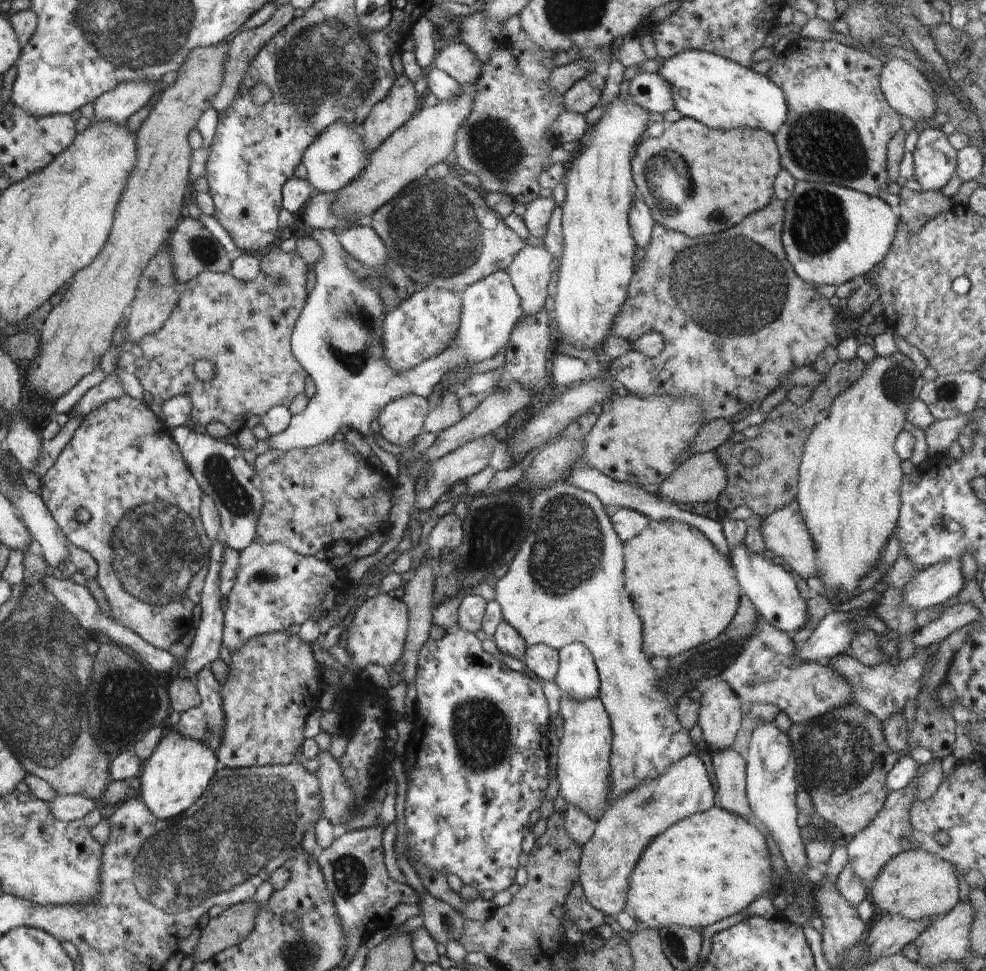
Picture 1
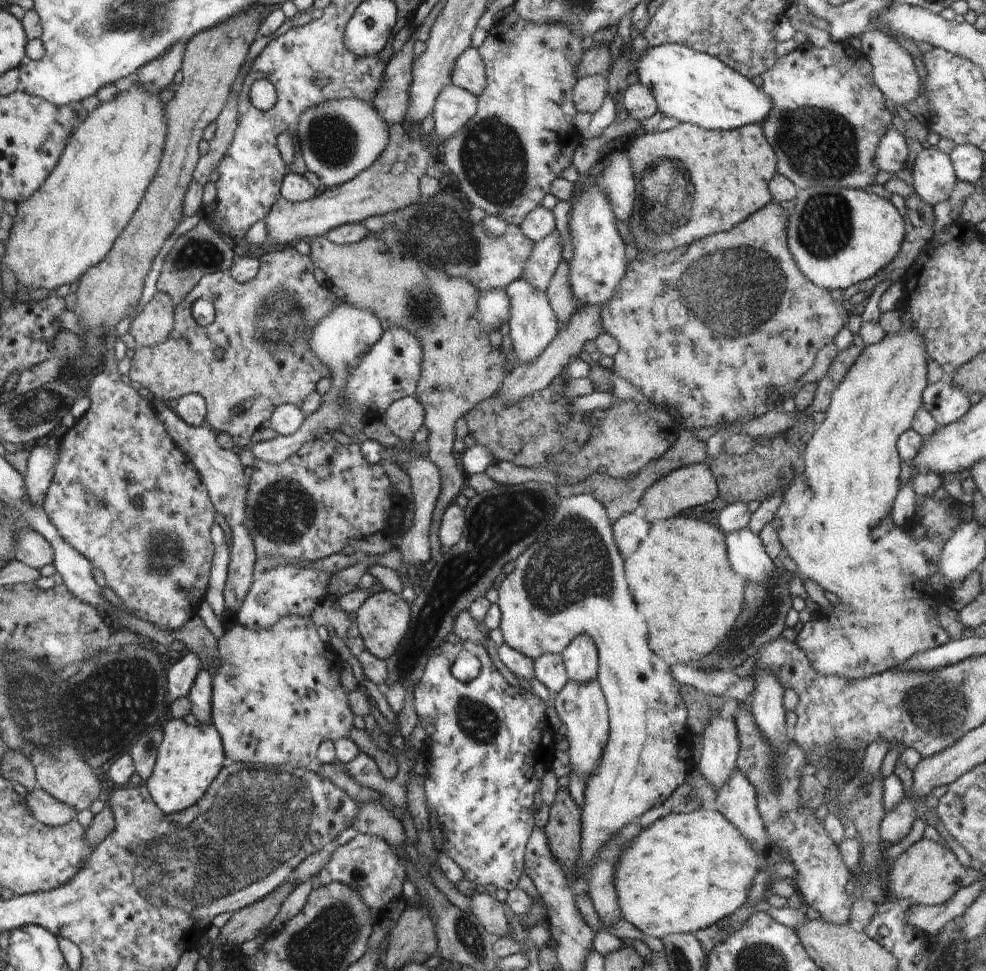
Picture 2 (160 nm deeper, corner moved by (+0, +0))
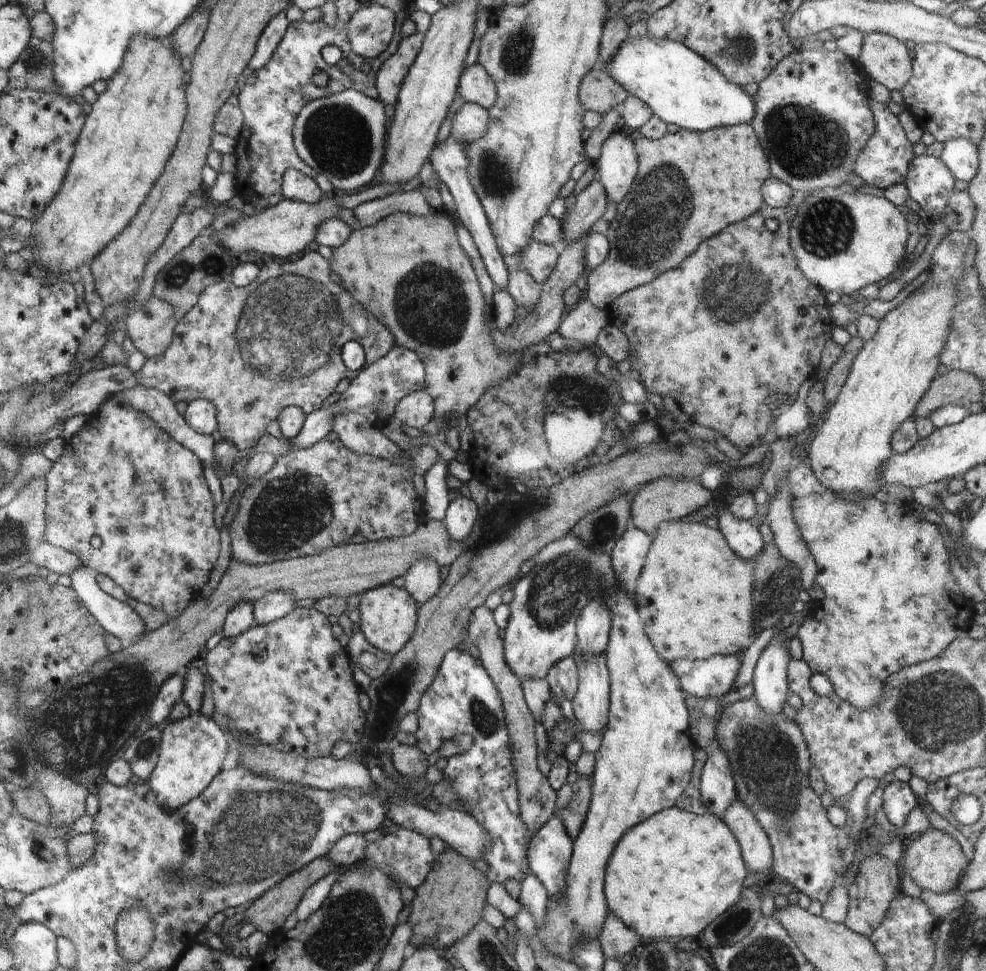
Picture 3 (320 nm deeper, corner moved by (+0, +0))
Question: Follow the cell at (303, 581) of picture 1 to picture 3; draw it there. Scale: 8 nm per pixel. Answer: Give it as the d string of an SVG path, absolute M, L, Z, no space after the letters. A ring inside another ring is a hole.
M282 591L267 592L253 604L253 618L257 626L273 623L295 609L296 597Z

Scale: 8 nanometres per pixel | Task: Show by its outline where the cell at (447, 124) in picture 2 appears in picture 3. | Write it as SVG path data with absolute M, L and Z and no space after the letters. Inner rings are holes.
M465 102L452 122L451 134L455 139L471 143L478 140L489 125L489 112L480 105Z

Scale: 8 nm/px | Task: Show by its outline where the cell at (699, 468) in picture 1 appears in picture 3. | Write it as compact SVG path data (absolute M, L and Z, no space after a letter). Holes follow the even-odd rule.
M664 478L643 484L635 492L631 500L631 522L636 528L654 537L657 526L662 521L682 520L682 516L690 516L692 512L698 512L702 506L710 502L711 491L703 488L698 479L670 479Z

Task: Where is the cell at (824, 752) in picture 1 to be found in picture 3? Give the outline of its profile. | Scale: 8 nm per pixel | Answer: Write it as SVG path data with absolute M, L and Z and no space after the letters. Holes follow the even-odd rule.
M874 855L859 863L860 871L854 882L848 884L849 907L843 922L852 932L868 937L878 928L892 899L901 894L901 869L884 856Z

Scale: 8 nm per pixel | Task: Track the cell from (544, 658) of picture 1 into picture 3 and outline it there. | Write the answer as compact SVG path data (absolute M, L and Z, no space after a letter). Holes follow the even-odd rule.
M573 657L559 660L550 668L545 679L549 684L551 694L558 699L558 702L572 700L579 685L577 664Z

